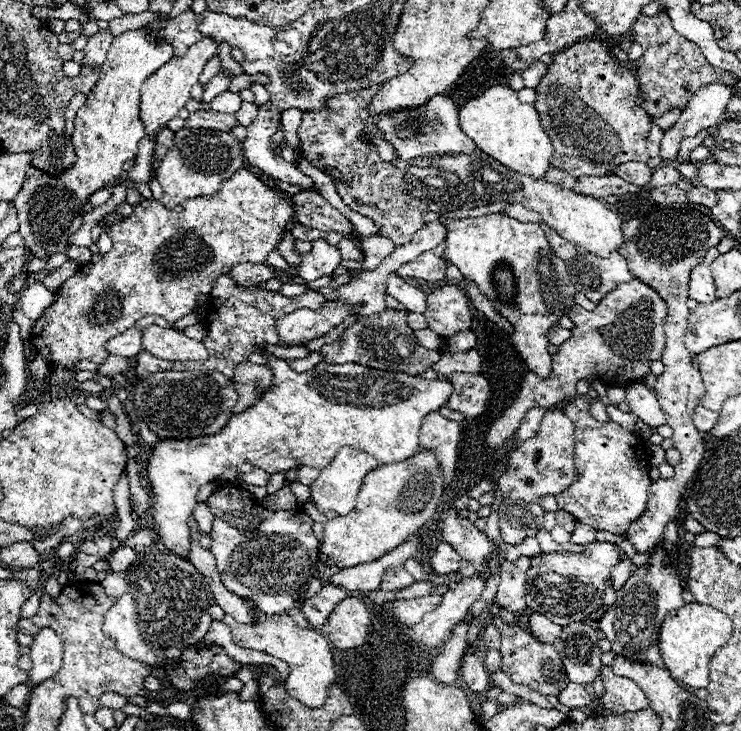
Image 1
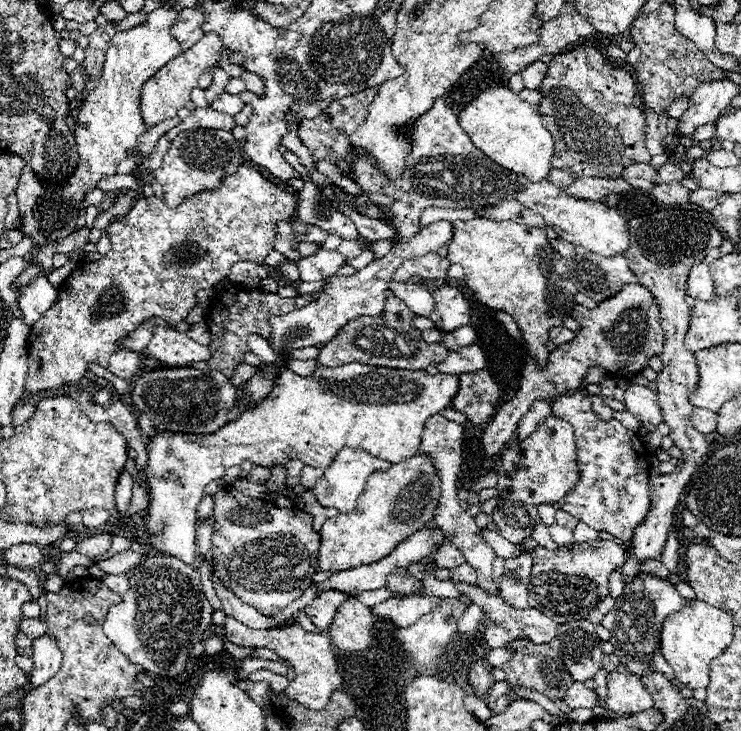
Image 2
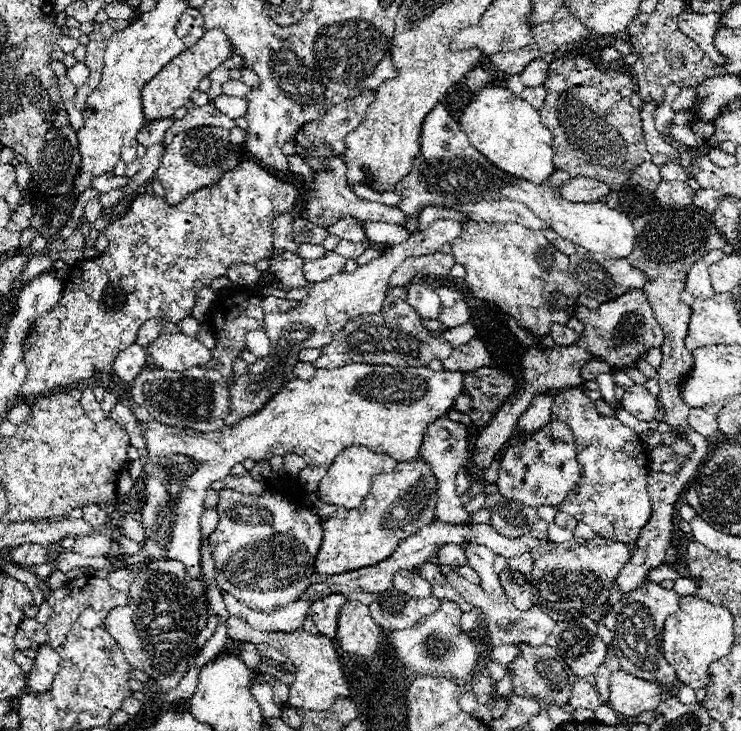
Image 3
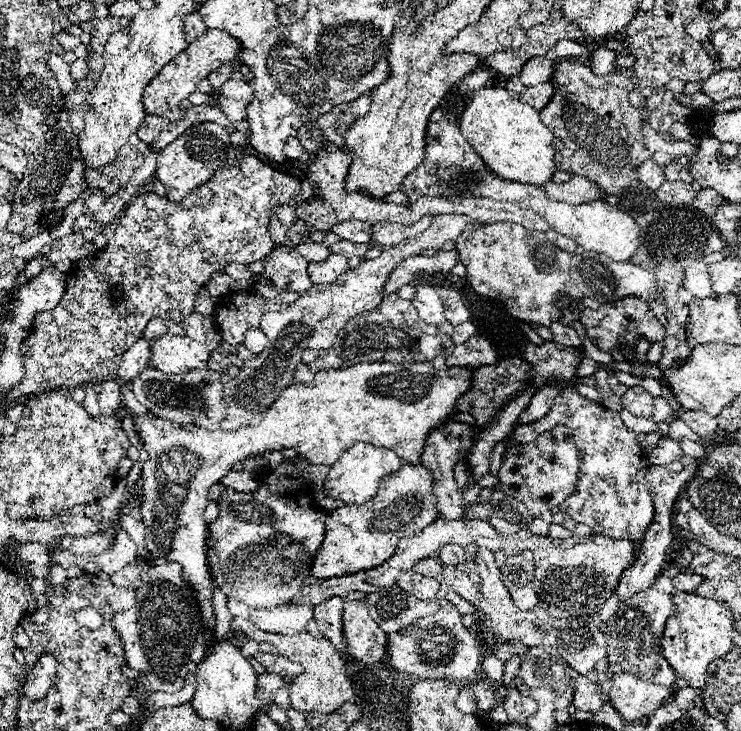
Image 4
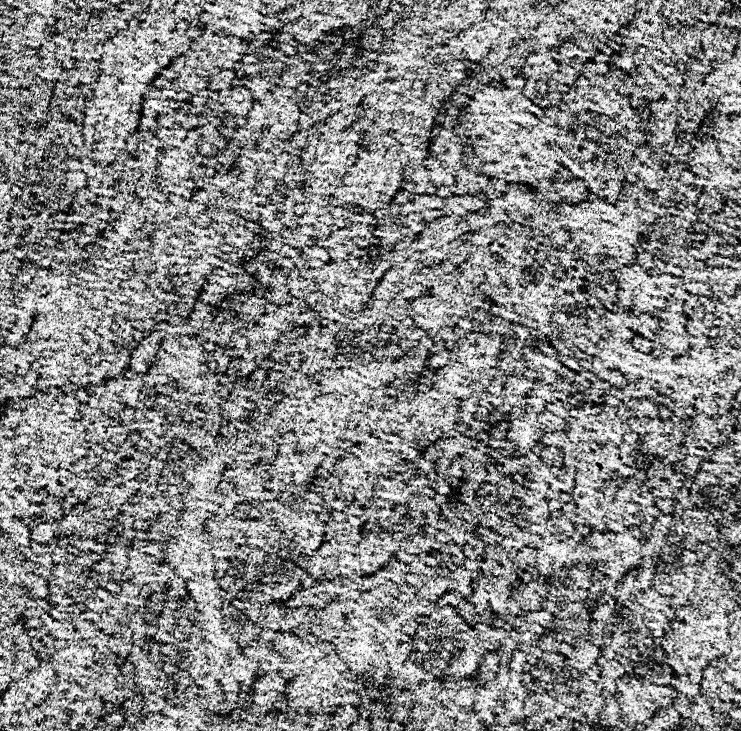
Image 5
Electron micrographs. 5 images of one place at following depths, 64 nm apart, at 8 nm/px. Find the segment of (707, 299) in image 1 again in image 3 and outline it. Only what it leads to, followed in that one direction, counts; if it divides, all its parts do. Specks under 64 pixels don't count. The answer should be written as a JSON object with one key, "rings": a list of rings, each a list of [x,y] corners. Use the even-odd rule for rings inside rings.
{"rings":[[[702,260],[694,262],[690,266],[690,270],[686,274],[686,292],[690,292],[694,298],[702,298],[702,300],[708,300],[710,296],[714,296],[708,266]]]}

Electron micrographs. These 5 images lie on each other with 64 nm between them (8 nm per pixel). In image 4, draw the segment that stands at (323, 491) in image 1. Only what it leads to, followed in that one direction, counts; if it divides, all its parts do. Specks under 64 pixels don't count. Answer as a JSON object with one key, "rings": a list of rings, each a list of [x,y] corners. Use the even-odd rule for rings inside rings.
{"rings":[[[358,442],[358,444],[352,444],[346,452],[342,452],[342,456],[330,466],[330,474],[324,480],[324,488],[326,488],[326,494],[334,500],[360,506],[360,504],[366,504],[366,500],[370,500],[376,494],[378,480],[382,480],[382,476],[386,474],[396,472],[400,466],[402,466],[402,460],[392,450]]]}

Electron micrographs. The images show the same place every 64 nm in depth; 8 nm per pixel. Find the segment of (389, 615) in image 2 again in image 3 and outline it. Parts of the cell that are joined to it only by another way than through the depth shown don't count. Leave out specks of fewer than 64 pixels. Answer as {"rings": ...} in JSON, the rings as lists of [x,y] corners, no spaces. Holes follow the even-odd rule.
{"rings":[[[390,588],[390,592],[382,592],[376,602],[372,602],[370,614],[378,626],[384,630],[404,630],[414,626],[422,616],[434,614],[440,606],[438,598],[412,598],[404,596],[398,590]]]}

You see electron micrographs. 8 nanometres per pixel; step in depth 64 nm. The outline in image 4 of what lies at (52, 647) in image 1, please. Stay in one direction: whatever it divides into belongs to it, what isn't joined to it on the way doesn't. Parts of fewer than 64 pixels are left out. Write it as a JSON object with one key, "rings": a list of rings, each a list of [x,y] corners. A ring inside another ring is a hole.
{"rings":[[[42,654],[40,660],[30,668],[22,682],[22,694],[28,698],[40,698],[56,682],[56,660],[52,654]]]}

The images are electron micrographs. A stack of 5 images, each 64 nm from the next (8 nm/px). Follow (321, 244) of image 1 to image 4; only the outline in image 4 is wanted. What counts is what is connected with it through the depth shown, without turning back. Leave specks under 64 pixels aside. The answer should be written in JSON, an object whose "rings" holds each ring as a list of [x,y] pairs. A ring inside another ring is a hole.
{"rings":[[[330,254],[322,262],[310,262],[308,264],[308,272],[310,272],[312,284],[334,282],[338,276],[348,272],[348,268],[350,268],[348,266],[348,258],[344,258],[342,254]]]}

